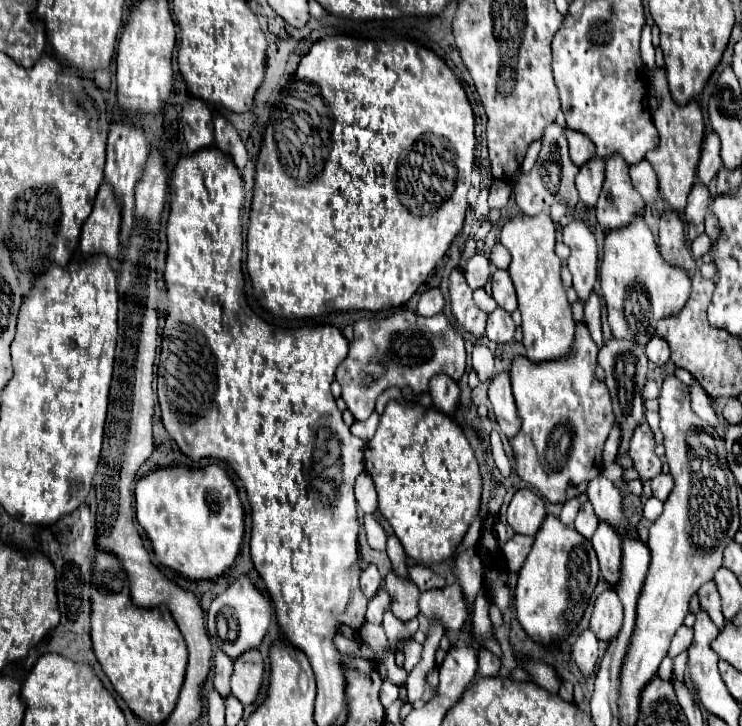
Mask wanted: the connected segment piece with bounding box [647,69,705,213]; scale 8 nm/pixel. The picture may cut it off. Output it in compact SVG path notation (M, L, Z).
M653 69L653 87L655 87L655 97L657 97L657 109L653 111L653 121L655 121L655 127L659 129L661 145L657 147L657 151L649 151L647 161L651 163L657 175L657 187L663 201L667 201L667 205L673 211L681 213L685 211L687 195L695 183L695 171L697 171L697 163L701 155L703 137L705 137L705 121L701 115L701 107L695 101L687 103L685 107L679 107L671 99L663 69Z

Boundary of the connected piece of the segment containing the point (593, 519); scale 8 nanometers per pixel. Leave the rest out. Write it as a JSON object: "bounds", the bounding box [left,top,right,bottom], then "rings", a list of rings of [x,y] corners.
{"bounds":[575,501,599,539],"rings":[[[585,501],[577,513],[577,519],[575,519],[575,529],[585,537],[585,539],[591,539],[593,537],[593,531],[597,529],[599,525],[599,519],[591,507],[589,501]]]}

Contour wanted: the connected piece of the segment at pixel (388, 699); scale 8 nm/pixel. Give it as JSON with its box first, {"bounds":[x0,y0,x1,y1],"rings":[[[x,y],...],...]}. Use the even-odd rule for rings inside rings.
{"bounds":[380,681,399,707],"rings":[[[384,681],[380,690],[380,701],[384,707],[391,705],[399,699],[399,688],[387,681]]]}

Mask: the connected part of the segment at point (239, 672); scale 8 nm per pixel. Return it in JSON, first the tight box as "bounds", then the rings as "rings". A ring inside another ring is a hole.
{"bounds":[231,651,265,705],"rings":[[[249,651],[249,655],[241,655],[241,659],[235,659],[233,663],[235,663],[235,671],[231,679],[233,695],[243,705],[253,705],[263,685],[265,661],[259,651]]]}

